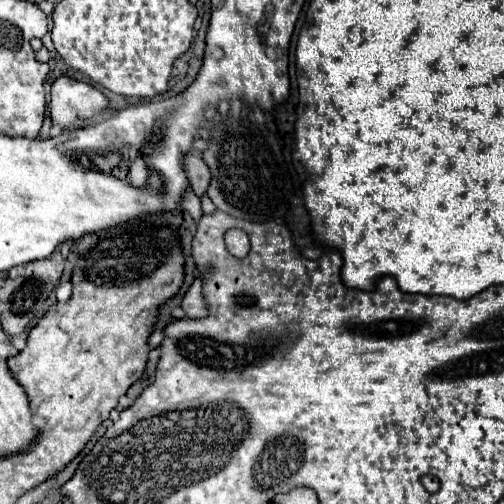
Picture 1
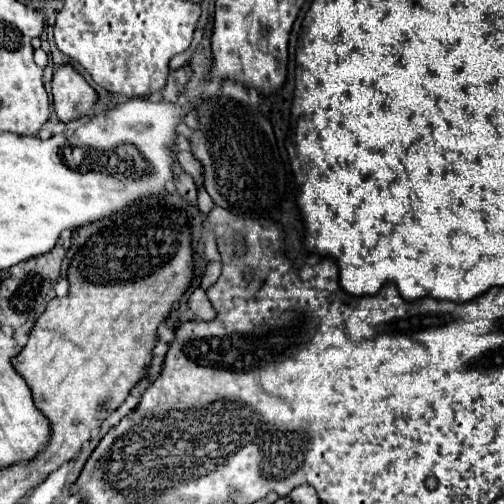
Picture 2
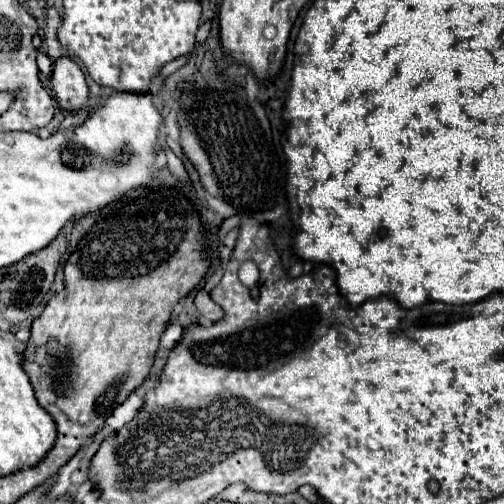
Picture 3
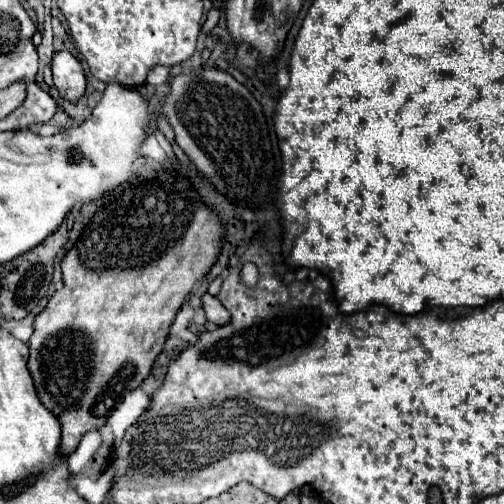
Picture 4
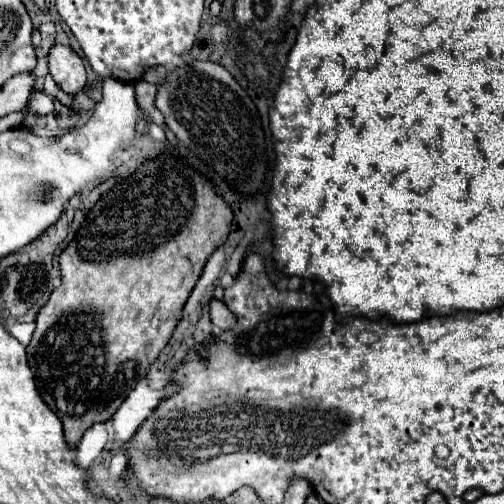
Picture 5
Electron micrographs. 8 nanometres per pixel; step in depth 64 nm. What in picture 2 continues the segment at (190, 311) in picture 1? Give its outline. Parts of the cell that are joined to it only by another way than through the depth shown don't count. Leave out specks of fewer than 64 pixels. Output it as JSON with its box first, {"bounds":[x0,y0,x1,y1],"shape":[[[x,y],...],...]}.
{"bounds":[190,288,216,320],"shape":[[[198,288],[192,296],[190,296],[190,310],[194,312],[194,316],[198,320],[214,320],[216,318],[216,310],[212,308],[206,292],[202,288]]]}

